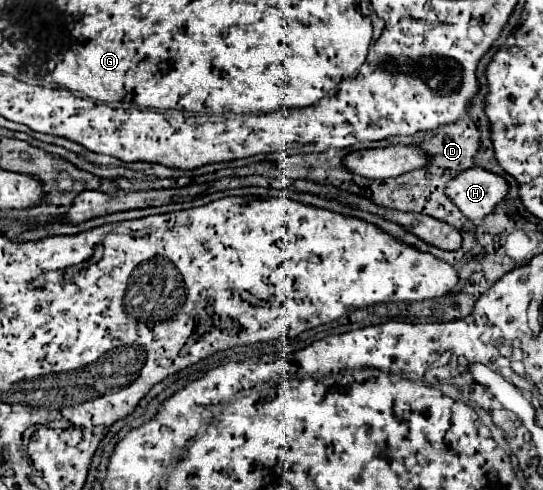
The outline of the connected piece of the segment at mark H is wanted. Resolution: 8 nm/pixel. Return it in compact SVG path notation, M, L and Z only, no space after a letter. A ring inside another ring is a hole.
M474 166L458 174L458 178L446 186L446 194L454 198L454 204L466 218L480 222L494 212L498 202L506 198L508 182L500 174Z

